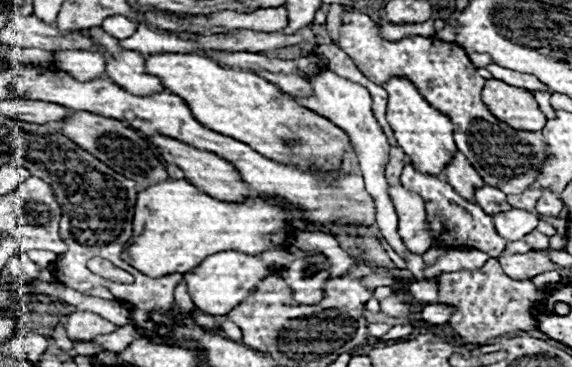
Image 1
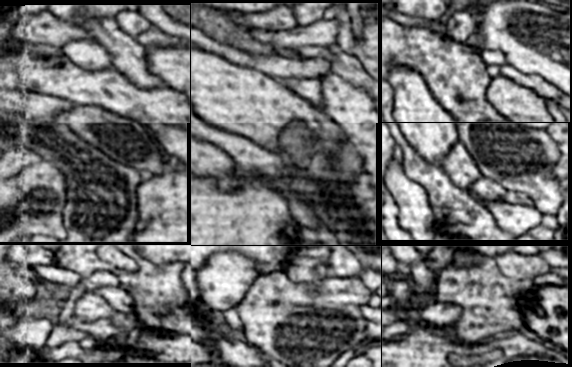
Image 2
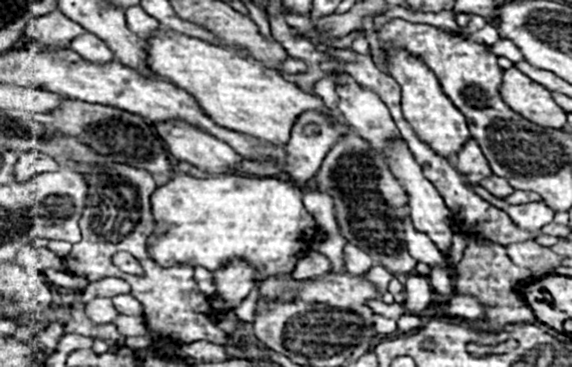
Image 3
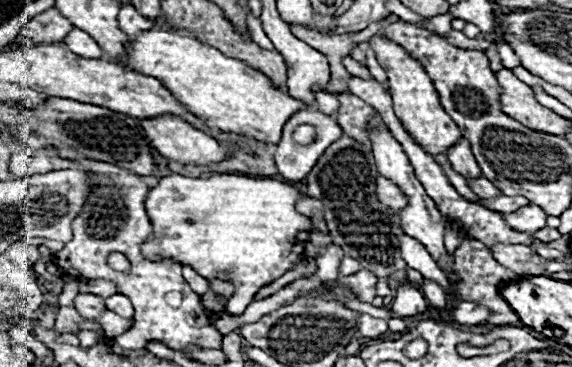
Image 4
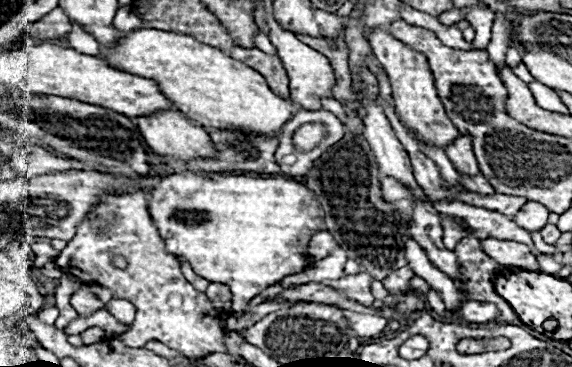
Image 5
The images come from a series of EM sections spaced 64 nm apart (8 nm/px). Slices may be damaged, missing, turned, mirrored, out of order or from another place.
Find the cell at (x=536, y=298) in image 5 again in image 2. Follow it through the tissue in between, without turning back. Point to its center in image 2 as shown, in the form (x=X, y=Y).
(x=540, y=310)

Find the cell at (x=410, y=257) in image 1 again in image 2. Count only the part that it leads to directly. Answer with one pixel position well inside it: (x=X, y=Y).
(x=423, y=277)

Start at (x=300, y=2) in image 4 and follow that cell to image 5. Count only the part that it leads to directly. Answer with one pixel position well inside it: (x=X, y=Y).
(x=292, y=9)

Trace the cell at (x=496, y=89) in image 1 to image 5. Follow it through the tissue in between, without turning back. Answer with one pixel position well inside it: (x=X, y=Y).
(x=522, y=107)

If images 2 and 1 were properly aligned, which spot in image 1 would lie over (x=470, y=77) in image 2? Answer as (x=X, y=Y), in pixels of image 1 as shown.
(x=462, y=78)

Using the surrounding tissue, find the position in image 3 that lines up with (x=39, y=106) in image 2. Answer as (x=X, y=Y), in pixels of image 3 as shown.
(x=47, y=104)

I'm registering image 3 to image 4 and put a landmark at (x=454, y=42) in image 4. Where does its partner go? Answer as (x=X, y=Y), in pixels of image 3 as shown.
(x=460, y=38)

